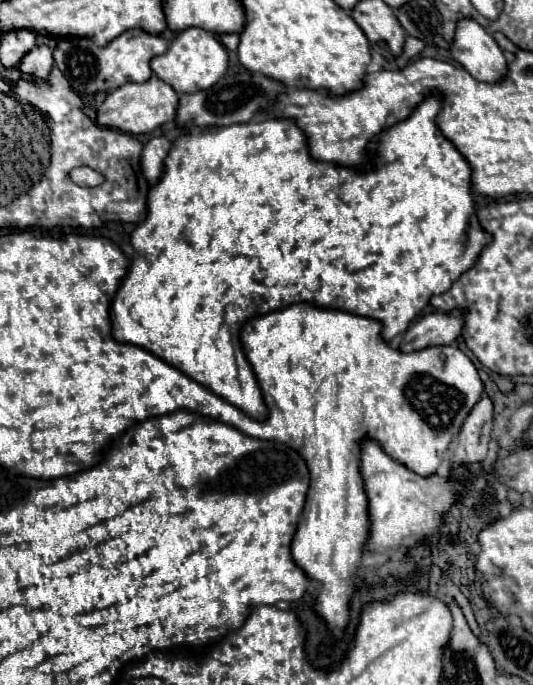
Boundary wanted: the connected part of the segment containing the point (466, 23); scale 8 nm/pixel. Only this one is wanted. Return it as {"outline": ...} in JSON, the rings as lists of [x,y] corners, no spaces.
{"outline":[[[459,19],[451,55],[477,81],[495,83],[507,75],[507,61],[495,39],[473,19]]]}

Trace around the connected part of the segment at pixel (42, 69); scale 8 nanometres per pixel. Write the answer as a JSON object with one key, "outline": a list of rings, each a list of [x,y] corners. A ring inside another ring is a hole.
{"outline":[[[35,45],[35,49],[31,49],[19,63],[21,73],[33,75],[37,79],[45,79],[51,67],[53,67],[53,55],[47,45]]]}

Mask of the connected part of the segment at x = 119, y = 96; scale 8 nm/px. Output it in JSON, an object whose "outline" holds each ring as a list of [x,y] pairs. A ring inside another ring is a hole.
{"outline":[[[153,75],[145,83],[125,83],[115,91],[111,91],[97,111],[97,123],[113,129],[123,129],[125,133],[135,133],[135,135],[151,133],[163,123],[173,121],[177,117],[177,107],[179,107],[177,91],[165,81],[161,81],[157,75]]]}

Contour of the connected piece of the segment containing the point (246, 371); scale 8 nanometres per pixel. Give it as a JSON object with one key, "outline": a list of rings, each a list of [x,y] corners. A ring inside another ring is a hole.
{"outline":[[[431,93],[425,97],[413,113],[403,119],[401,123],[395,123],[393,127],[381,131],[377,135],[377,141],[369,141],[367,153],[371,155],[371,161],[367,161],[363,167],[345,167],[337,163],[317,161],[309,153],[307,135],[297,125],[295,119],[261,119],[261,121],[249,121],[249,123],[237,123],[229,127],[205,127],[189,131],[175,139],[169,155],[163,161],[163,175],[161,179],[151,187],[147,197],[147,219],[143,225],[139,225],[133,235],[131,243],[135,247],[131,267],[127,277],[123,279],[113,305],[111,305],[111,321],[113,321],[113,339],[125,341],[131,345],[139,345],[153,353],[155,357],[167,361],[171,367],[179,369],[193,381],[205,385],[215,395],[223,397],[237,409],[245,411],[247,415],[261,419],[267,413],[267,407],[263,405],[263,395],[259,389],[259,383],[255,379],[255,373],[243,353],[239,331],[241,323],[247,321],[257,313],[267,313],[275,309],[283,309],[291,303],[313,303],[317,307],[327,309],[343,309],[355,315],[371,317],[383,323],[383,339],[391,341],[397,333],[405,331],[409,323],[417,317],[417,313],[423,311],[423,307],[429,303],[433,295],[445,293],[455,279],[459,279],[461,273],[471,269],[481,251],[491,243],[491,233],[487,233],[477,217],[477,207],[473,199],[473,185],[471,185],[471,165],[467,159],[457,151],[457,147],[441,133],[441,129],[435,123],[435,117],[439,115],[443,107],[443,97],[439,93]]]}

